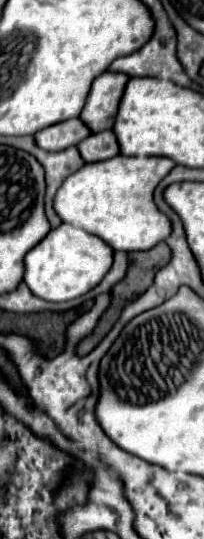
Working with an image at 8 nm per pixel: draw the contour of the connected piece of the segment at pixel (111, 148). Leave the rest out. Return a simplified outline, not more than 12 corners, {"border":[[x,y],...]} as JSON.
{"border":[[114,131],[78,143],[86,163],[120,155]]}

